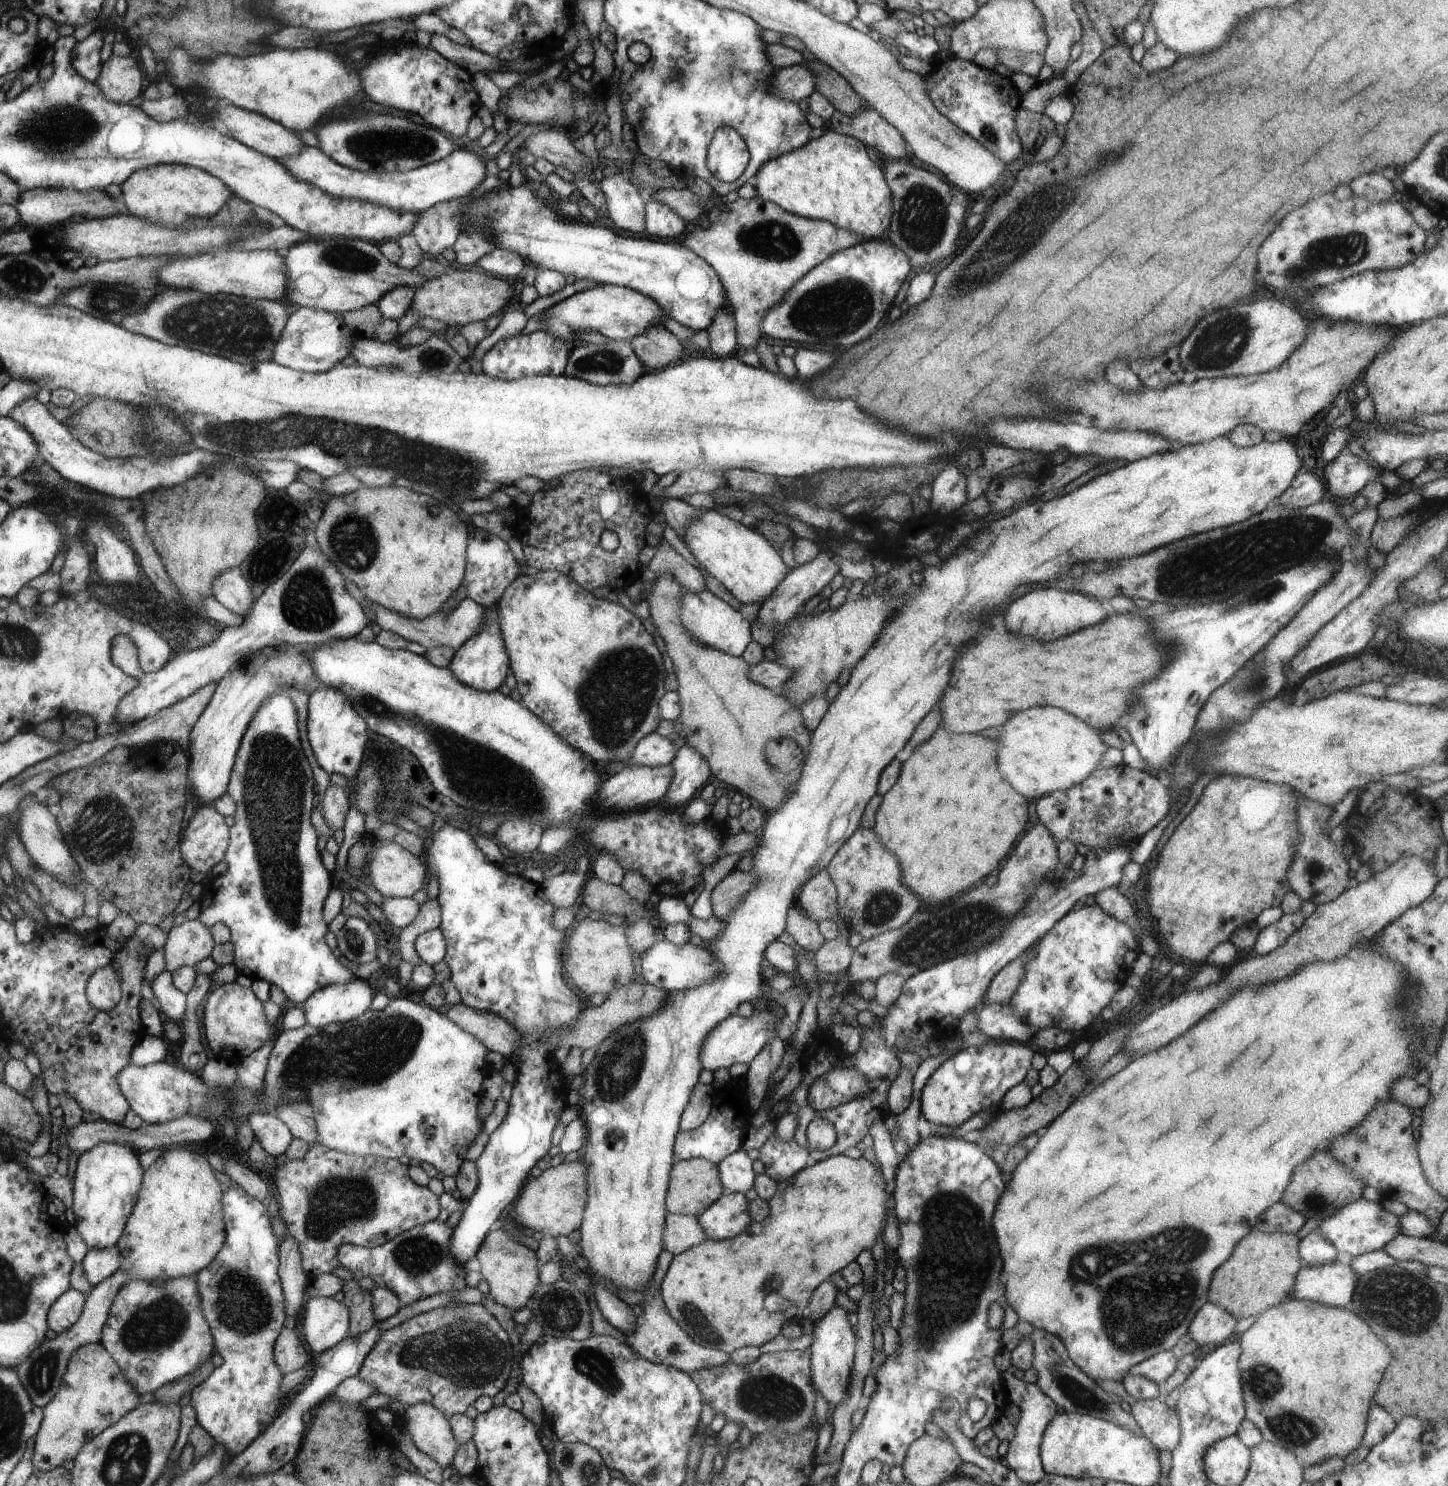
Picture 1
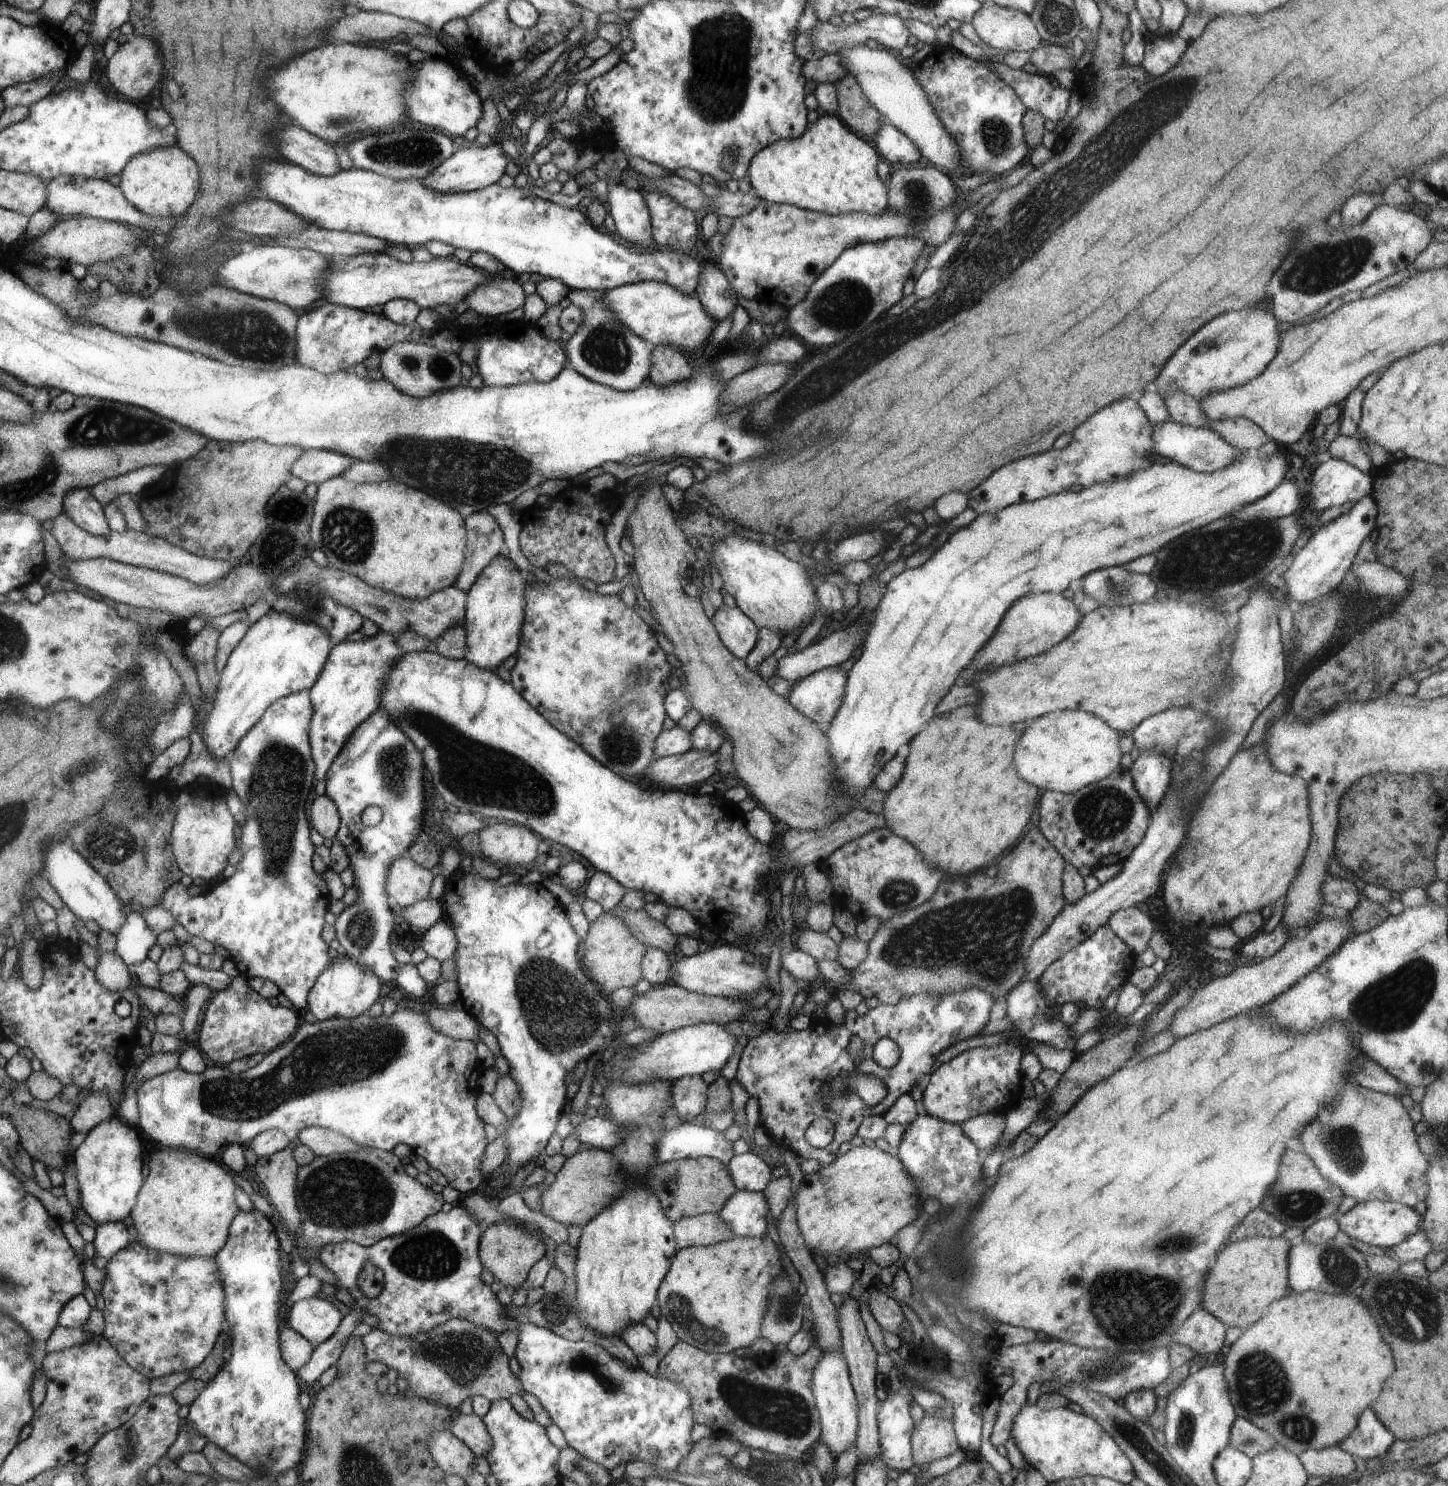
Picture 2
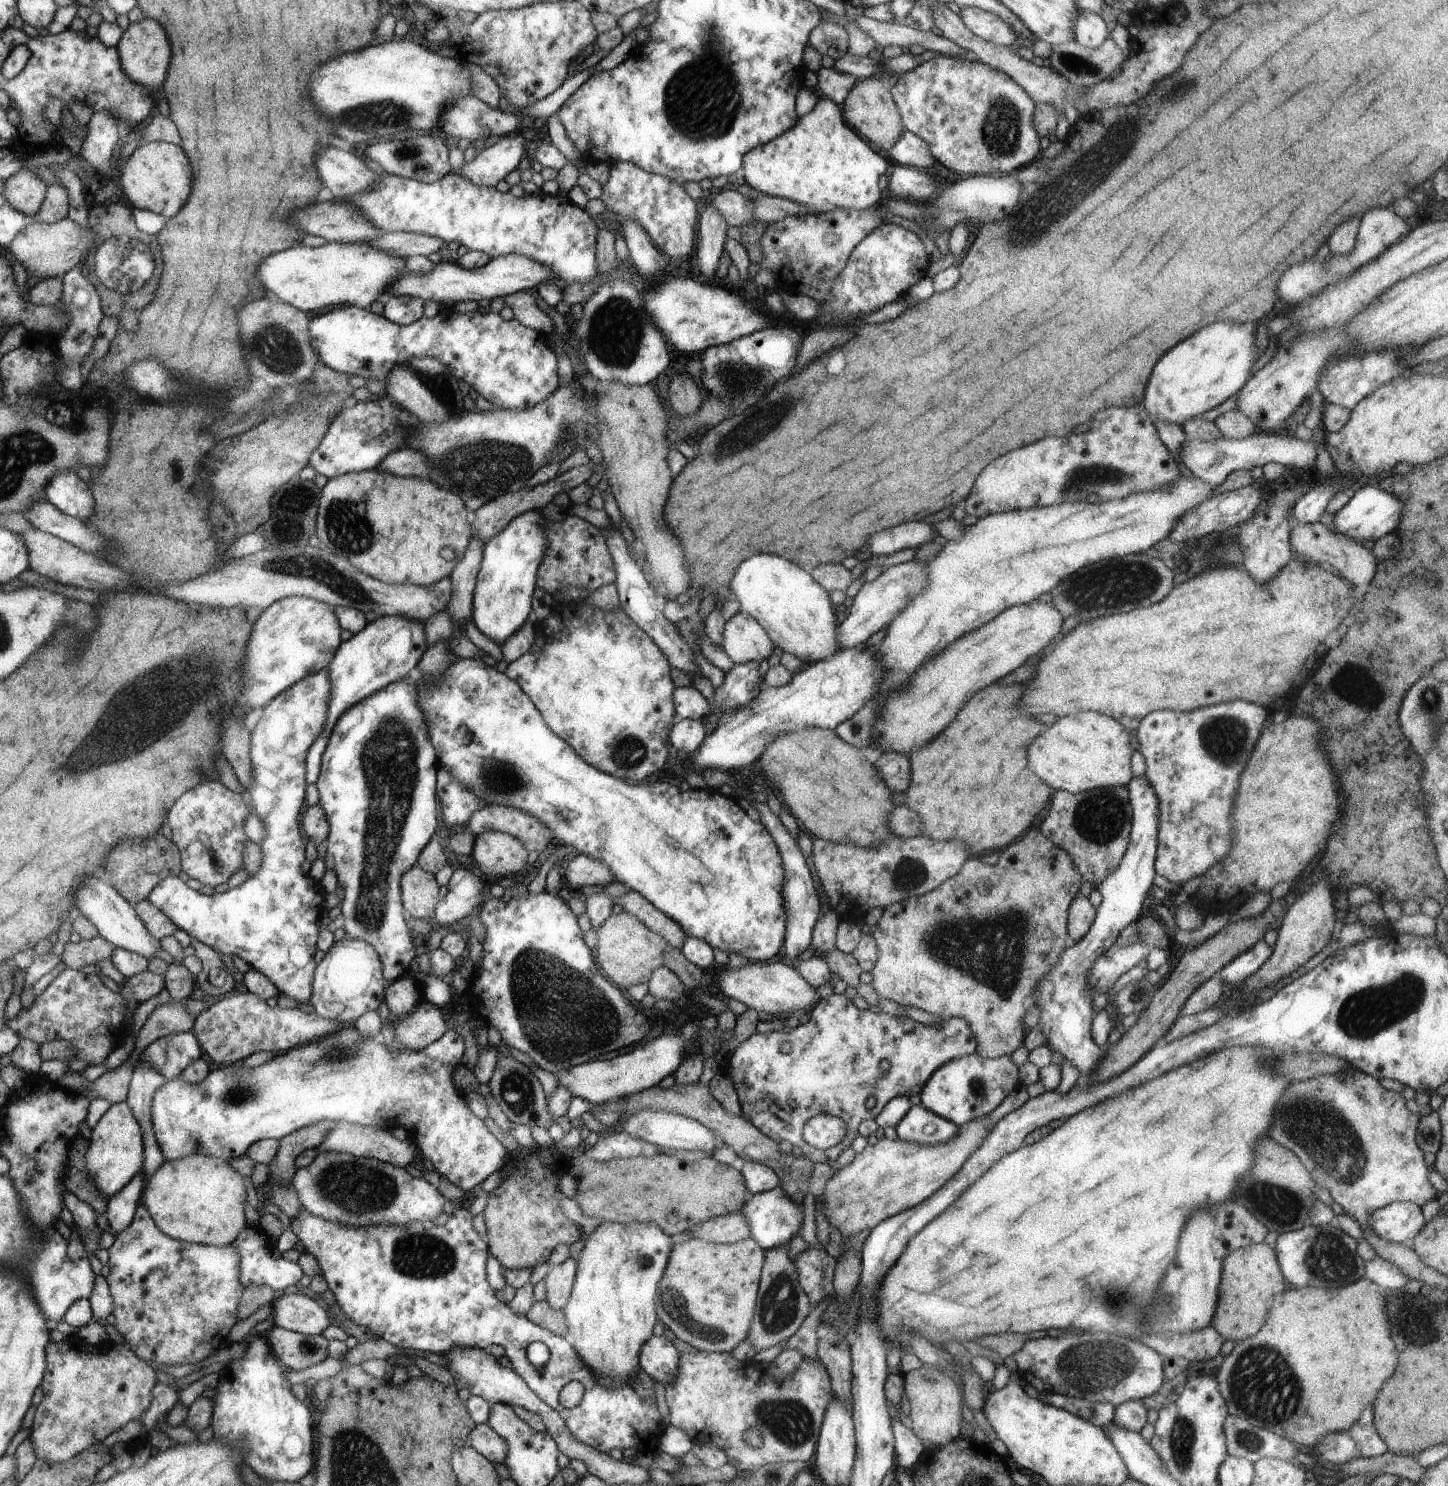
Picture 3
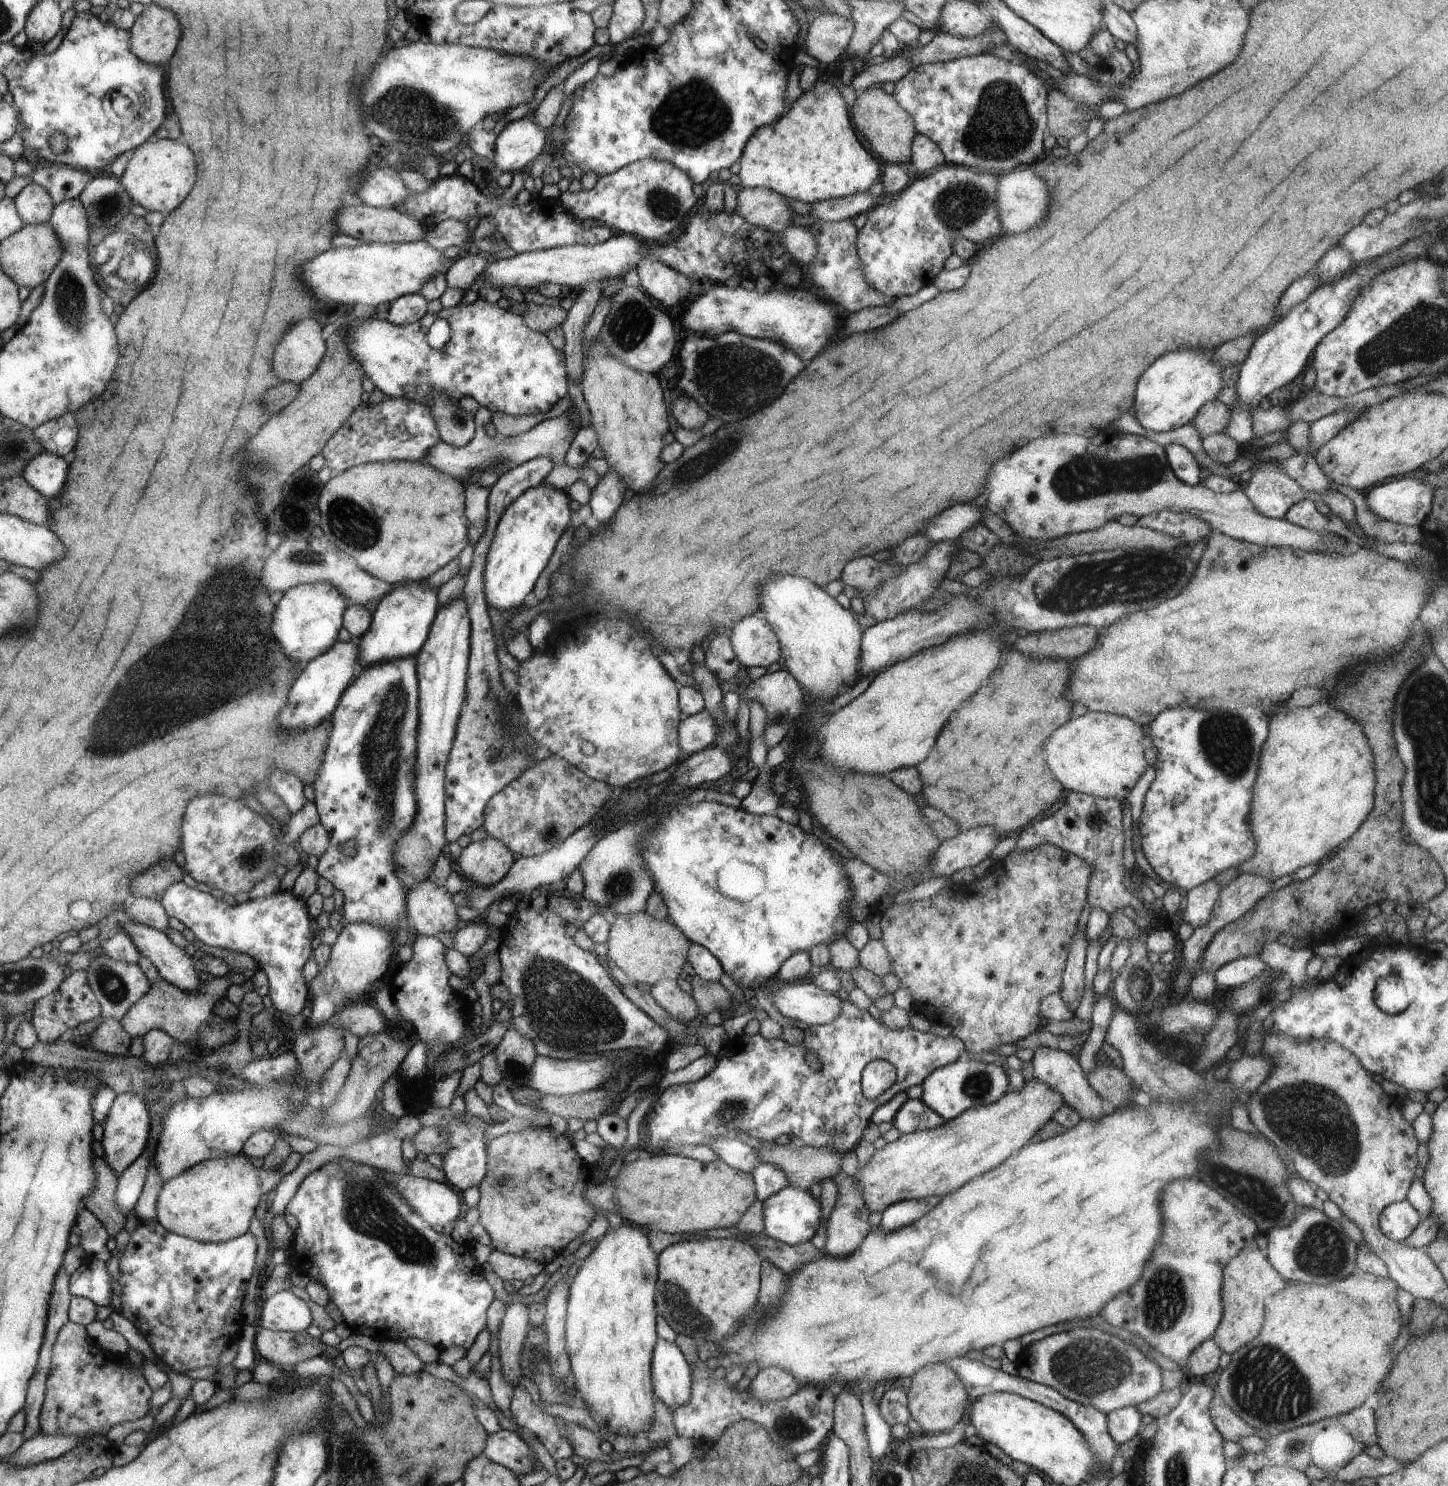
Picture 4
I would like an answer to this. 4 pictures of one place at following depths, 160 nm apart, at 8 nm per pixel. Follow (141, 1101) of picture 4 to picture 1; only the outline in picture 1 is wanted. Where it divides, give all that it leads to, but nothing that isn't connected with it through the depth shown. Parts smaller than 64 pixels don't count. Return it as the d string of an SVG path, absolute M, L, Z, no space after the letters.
M103 1142L76 1155L71 1168L71 1208L76 1218L74 1227L88 1248L108 1248L117 1244L139 1200L138 1190L141 1190L144 1173L131 1145Z

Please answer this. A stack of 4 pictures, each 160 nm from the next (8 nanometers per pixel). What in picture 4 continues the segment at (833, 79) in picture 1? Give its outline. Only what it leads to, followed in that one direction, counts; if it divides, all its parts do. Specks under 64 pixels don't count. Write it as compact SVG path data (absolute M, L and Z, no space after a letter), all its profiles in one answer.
M881 86L867 87L858 94L856 103L849 112L856 132L865 142L868 150L883 165L894 163L906 168L905 166L911 163L911 146L917 130L912 116L896 102L892 95L885 93Z

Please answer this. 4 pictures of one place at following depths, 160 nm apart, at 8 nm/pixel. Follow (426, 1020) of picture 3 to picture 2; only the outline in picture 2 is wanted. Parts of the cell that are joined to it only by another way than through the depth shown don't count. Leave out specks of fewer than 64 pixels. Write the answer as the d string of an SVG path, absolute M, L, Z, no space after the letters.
M436 1006L426 1013L426 1016L428 1016L428 1022L432 1024L432 1028L446 1034L446 1036L470 1040L470 1042L479 1041L479 1030L482 1024L474 1016L468 1015L468 1012L463 1008Z

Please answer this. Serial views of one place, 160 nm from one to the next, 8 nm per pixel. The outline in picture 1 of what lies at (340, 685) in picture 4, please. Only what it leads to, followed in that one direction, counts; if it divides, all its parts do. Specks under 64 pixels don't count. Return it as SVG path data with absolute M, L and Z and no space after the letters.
M272 695L260 705L256 711L255 717L252 718L251 724L248 725L247 732L244 733L242 744L239 746L238 756L235 758L235 766L231 774L230 784L227 786L227 792L236 802L235 824L231 828L231 846L227 850L227 856L224 860L228 863L228 870L225 874L218 877L212 877L210 881L199 889L199 904L200 911L198 920L210 928L216 922L222 922L230 928L230 942L234 949L233 963L239 974L240 979L244 981L266 980L272 986L278 986L286 995L287 1004L295 1005L302 1004L315 992L316 989L323 988L323 986L336 985L338 983L347 983L355 981L357 978L352 971L340 962L338 958L330 952L324 936L328 932L328 924L322 916L322 906L324 900L332 888L332 878L330 872L324 868L318 848L316 848L316 830L310 824L310 814L314 810L314 776L312 776L312 766L308 764L308 758L302 750L302 742L300 742L300 728L298 728L298 714L296 714L296 706L292 702L292 698L288 696Z

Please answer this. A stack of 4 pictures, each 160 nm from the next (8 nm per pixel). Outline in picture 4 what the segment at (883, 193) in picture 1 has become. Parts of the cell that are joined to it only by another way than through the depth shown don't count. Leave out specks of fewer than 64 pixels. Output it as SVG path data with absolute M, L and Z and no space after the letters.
M817 80L778 121L764 125L748 140L738 173L743 188L768 187L813 205L866 193L872 183L880 181L883 163L856 132L838 85Z

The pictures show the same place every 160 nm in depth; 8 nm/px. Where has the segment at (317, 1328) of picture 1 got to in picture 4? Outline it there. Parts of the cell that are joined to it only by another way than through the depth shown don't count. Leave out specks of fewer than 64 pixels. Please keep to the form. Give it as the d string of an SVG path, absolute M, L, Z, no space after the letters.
M280 1291L261 1300L256 1325L271 1331L297 1333L313 1324L310 1307L292 1291Z

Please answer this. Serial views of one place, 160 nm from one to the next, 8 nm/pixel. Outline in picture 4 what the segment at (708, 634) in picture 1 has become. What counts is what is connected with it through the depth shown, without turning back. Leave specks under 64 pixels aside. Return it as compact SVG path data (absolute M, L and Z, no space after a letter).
M754 613L739 620L728 635L744 668L767 668L778 662L782 654L782 644L774 627L761 614Z

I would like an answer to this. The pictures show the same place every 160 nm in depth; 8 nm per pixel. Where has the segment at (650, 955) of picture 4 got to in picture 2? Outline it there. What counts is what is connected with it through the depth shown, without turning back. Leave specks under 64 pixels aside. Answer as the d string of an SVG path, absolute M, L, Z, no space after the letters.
M603 913L597 920L590 923L590 930L584 939L583 970L587 971L592 982L599 991L608 997L620 988L635 989L643 978L642 963L647 948L640 942L634 932L627 927L622 919L612 913Z

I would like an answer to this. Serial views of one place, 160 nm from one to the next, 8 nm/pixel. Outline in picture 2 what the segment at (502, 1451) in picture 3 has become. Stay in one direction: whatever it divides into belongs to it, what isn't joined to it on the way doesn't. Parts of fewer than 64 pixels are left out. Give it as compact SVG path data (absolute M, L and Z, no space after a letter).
M459 1410L454 1412L454 1422L450 1426L451 1434L461 1442L467 1444L474 1452L475 1456L488 1456L492 1450L492 1438L482 1418L476 1414L463 1414Z

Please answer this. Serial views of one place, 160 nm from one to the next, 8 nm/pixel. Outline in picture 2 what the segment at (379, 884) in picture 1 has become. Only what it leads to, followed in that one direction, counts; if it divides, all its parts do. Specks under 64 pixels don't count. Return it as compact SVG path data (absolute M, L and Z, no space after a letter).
M400 856L388 866L387 894L391 895L392 903L399 908L407 908L430 899L430 886L434 874L422 868L410 856Z

